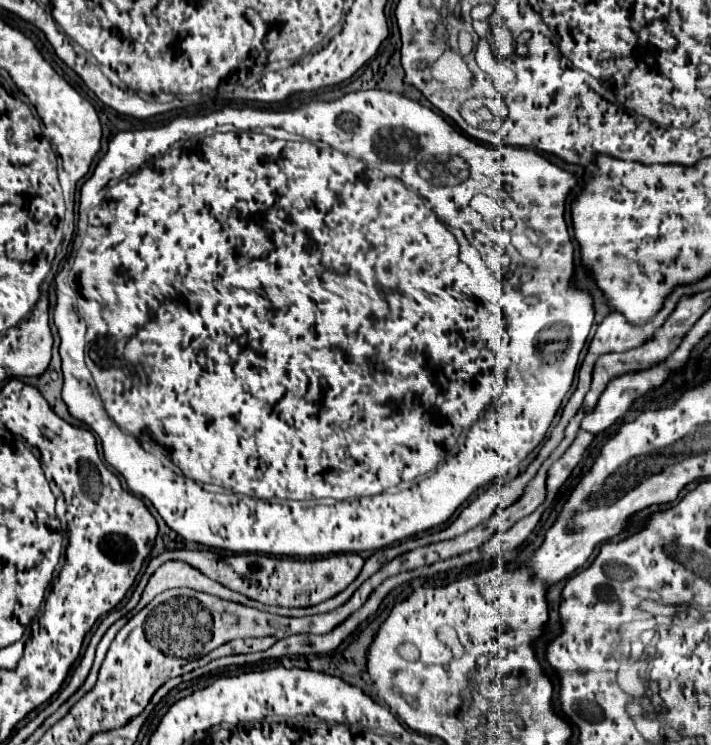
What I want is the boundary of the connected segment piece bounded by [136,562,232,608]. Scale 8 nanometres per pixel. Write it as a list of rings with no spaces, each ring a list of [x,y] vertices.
[[[166,562],[152,574],[136,608],[144,608],[154,596],[158,596],[160,592],[170,590],[170,588],[192,588],[192,590],[206,592],[206,594],[232,592],[230,588],[210,580],[208,576],[204,576],[202,572],[198,572],[196,568],[192,568],[184,562]]]

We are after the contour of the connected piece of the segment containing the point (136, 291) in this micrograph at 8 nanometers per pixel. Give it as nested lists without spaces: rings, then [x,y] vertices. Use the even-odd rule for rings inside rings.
[[[358,90],[334,102],[310,102],[298,110],[273,111],[250,106],[226,107],[207,116],[178,117],[169,124],[162,125],[162,128],[118,132],[108,144],[108,152],[98,162],[94,174],[84,182],[80,190],[80,210],[78,210],[80,216],[78,216],[78,230],[76,230],[74,242],[80,242],[82,234],[86,232],[86,222],[88,222],[88,232],[76,254],[72,272],[78,276],[78,282],[76,282],[80,292],[78,312],[84,320],[78,317],[76,310],[74,293],[77,289],[72,283],[70,270],[63,268],[54,280],[56,292],[58,292],[54,324],[60,334],[62,400],[66,402],[72,418],[80,420],[102,440],[106,462],[124,476],[128,490],[148,498],[152,506],[158,510],[158,514],[164,518],[164,522],[184,540],[198,542],[210,548],[238,552],[238,554],[256,552],[256,554],[270,554],[270,556],[314,558],[314,556],[328,556],[328,554],[340,554],[340,552],[380,550],[394,542],[400,542],[418,534],[420,528],[424,528],[424,532],[430,528],[436,528],[444,524],[456,512],[456,508],[464,502],[464,498],[458,498],[458,496],[470,498],[480,486],[488,486],[496,480],[510,482],[520,474],[520,464],[544,440],[572,384],[580,352],[584,348],[590,326],[594,322],[592,298],[586,292],[568,288],[568,280],[574,270],[574,264],[572,264],[574,246],[570,242],[568,228],[562,216],[564,216],[564,200],[570,188],[574,186],[574,182],[576,180],[570,172],[566,178],[564,170],[560,174],[552,162],[548,162],[546,158],[538,156],[532,150],[478,144],[470,140],[466,134],[462,134],[460,130],[454,130],[454,126],[444,116],[436,114],[434,110],[410,98],[404,98],[402,94],[386,92],[386,90]],[[426,152],[428,154],[452,152],[462,156],[470,164],[470,176],[458,186],[432,186],[430,182],[418,176],[416,160],[410,160],[410,154],[422,156]],[[118,176],[122,176],[120,182],[110,186],[106,200],[101,202],[101,197],[98,197],[99,192],[108,186],[112,178],[118,178]],[[424,200],[430,202],[436,214],[426,207]],[[196,208],[200,208],[200,224],[194,224]],[[478,213],[481,214],[485,225],[493,228],[494,250],[497,253],[499,251],[496,249],[497,235],[499,235],[499,242],[501,240],[508,244],[509,238],[515,235],[513,233],[515,226],[521,226],[521,233],[524,233],[527,238],[529,236],[531,238],[532,234],[533,242],[536,241],[542,248],[542,256],[538,258],[538,272],[528,272],[528,275],[521,277],[512,272],[512,279],[507,279],[511,259],[505,252],[494,254],[493,260],[489,260],[488,256],[486,266],[480,252],[468,242],[470,230],[478,230],[478,220],[480,220]],[[472,272],[476,274],[478,280],[492,278],[498,281],[506,280],[509,284],[500,308],[502,308],[504,332],[508,332],[508,360],[512,360],[512,364],[508,366],[508,372],[506,372],[504,392],[500,392],[496,400],[494,400],[496,390],[492,386],[496,352],[492,350],[494,356],[490,356],[490,348],[492,348],[490,312],[486,310],[482,300],[474,296]],[[116,424],[120,424],[124,432],[140,438],[142,444],[140,440],[124,434]],[[462,428],[468,428],[464,444],[458,448],[458,452],[448,454],[452,446],[456,444]],[[167,457],[174,466],[182,470],[182,474],[168,468]],[[198,482],[216,484],[222,488],[222,492],[206,494],[208,490],[198,486]],[[402,482],[410,486],[400,490],[400,494],[382,494],[384,490],[398,486]]]

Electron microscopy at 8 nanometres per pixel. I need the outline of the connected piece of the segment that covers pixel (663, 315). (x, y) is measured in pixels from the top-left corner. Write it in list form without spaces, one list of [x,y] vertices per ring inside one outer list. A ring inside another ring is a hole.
[[[678,290],[672,296],[668,296],[664,308],[660,310],[660,316],[656,316],[656,320],[652,320],[652,324],[648,328],[632,328],[630,324],[624,324],[622,316],[608,314],[606,320],[598,326],[598,330],[596,330],[596,334],[594,334],[590,346],[588,346],[586,358],[584,358],[584,362],[580,366],[580,372],[578,372],[580,382],[578,382],[578,388],[576,388],[574,394],[586,394],[586,390],[590,386],[594,364],[602,354],[626,352],[630,348],[638,348],[644,342],[652,340],[654,334],[664,326],[668,316],[676,310],[676,304],[678,304],[676,296],[680,296]]]

